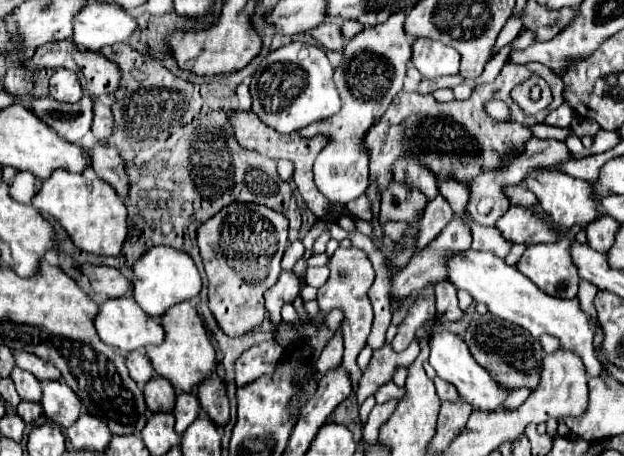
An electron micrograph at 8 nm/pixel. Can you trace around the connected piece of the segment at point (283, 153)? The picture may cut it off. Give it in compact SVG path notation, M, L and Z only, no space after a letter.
M236 111L232 115L232 125L234 125L236 139L238 139L238 143L242 147L254 149L260 155L270 157L270 159L288 159L288 161L294 163L294 183L296 183L296 187L298 187L298 191L300 191L306 207L318 219L324 219L324 217L336 217L336 219L340 219L344 215L344 213L334 213L330 209L330 201L326 201L326 197L322 197L322 193L318 193L318 189L314 185L314 177L312 177L314 159L322 151L322 145L326 145L326 137L302 137L298 131L294 131L294 133L278 133L276 129L270 129L270 125L262 125L262 119L254 117L252 111Z

